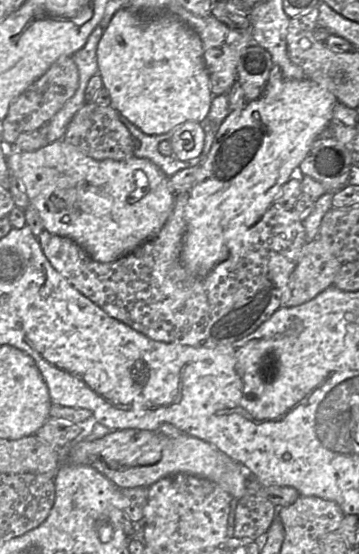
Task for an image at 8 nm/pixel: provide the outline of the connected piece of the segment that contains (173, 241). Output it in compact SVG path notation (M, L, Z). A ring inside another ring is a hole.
M284 79L278 95L271 96L269 91L264 91L262 96L248 102L244 108L230 112L218 128L205 160L199 165L196 183L189 190L175 193L173 210L156 237L144 242L133 252L113 262L100 263L93 260L73 240L52 234L44 229L37 237L43 253L52 267L81 294L112 318L125 323L151 339L209 349L230 345L243 339L267 321L289 299L289 277L298 263L303 247L307 244L306 232L303 222L295 216L293 211L277 206L274 201L279 195L282 186L291 177L298 174L298 168L312 144L332 122L333 107L337 101L332 92L312 80Z

